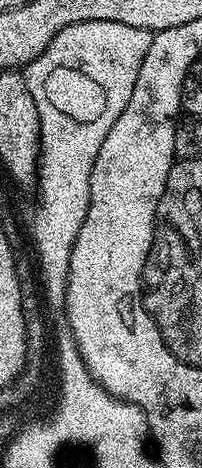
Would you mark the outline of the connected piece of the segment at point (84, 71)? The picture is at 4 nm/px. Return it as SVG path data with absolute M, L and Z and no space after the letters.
M106 20L74 24L70 28L62 28L62 32L50 40L46 52L42 52L42 56L38 56L23 71L40 121L40 207L32 218L32 238L36 241L36 254L40 257L39 273L44 273L43 293L48 293L49 300L56 304L63 303L74 240L90 208L90 172L94 168L94 160L98 160L98 148L102 148L106 132L114 128L114 120L122 116L122 108L130 104L134 80L138 80L138 68L142 68L142 60L146 60L146 52L150 52L152 36L153 31Z

